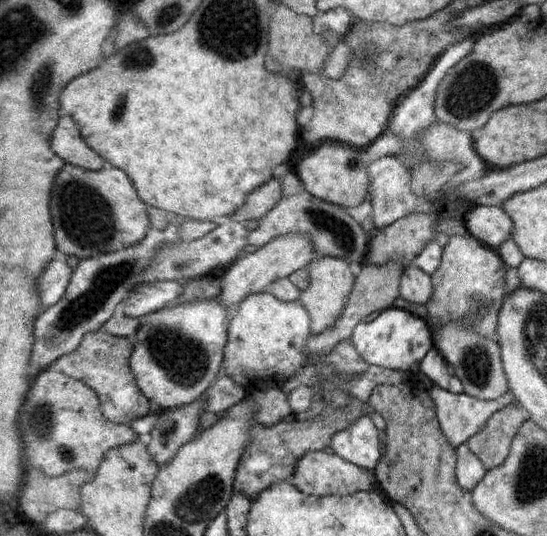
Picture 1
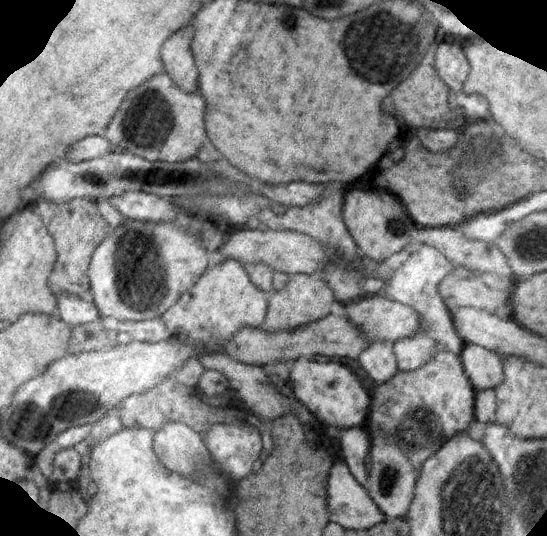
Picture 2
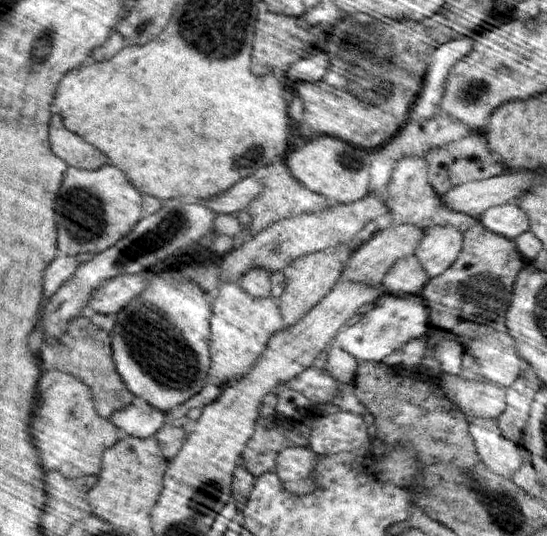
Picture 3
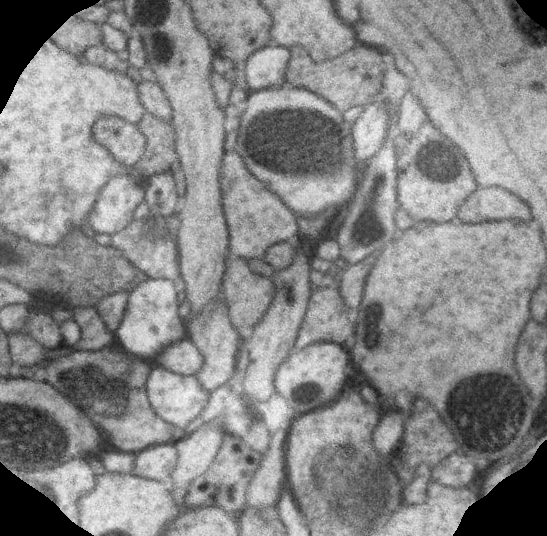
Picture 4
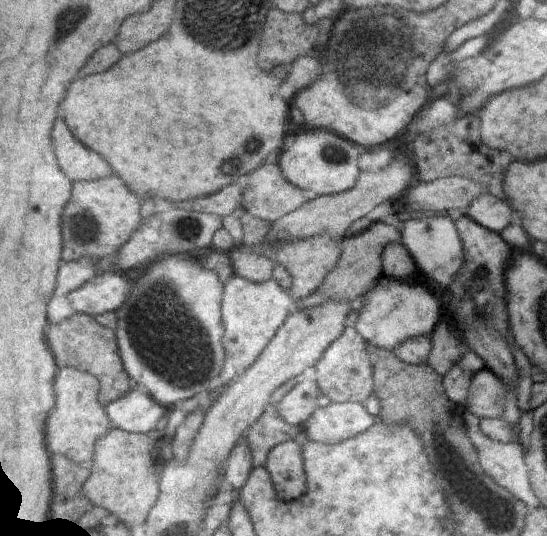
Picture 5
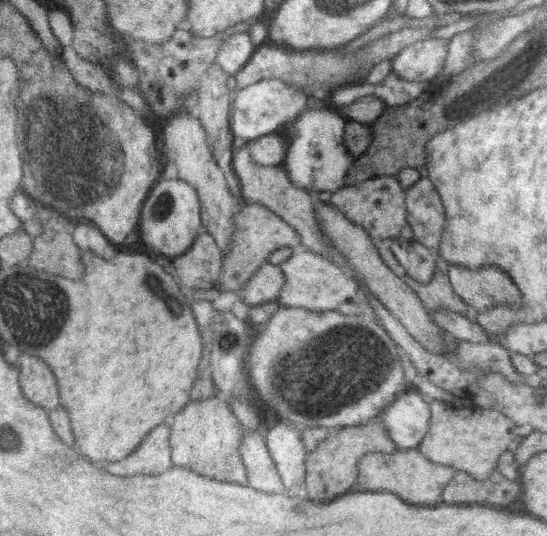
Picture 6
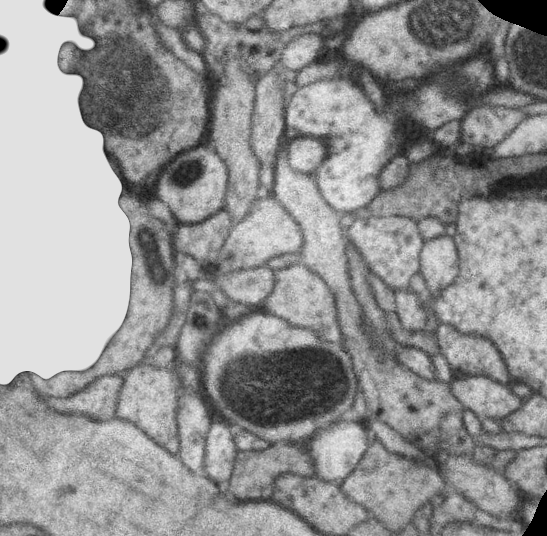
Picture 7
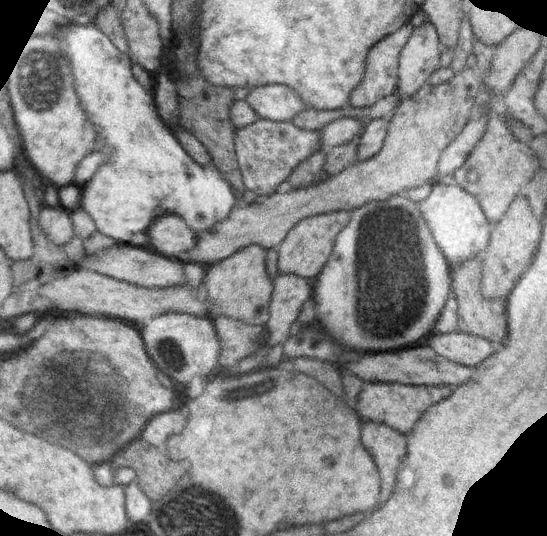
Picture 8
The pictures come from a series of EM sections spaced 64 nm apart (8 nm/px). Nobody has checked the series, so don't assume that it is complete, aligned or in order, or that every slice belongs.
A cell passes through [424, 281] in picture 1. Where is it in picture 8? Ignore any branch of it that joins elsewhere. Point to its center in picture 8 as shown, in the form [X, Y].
[170, 235]

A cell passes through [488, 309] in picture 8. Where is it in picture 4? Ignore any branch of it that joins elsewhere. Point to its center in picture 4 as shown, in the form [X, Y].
[353, 79]

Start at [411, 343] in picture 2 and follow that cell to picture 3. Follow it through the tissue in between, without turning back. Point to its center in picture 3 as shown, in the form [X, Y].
[439, 249]

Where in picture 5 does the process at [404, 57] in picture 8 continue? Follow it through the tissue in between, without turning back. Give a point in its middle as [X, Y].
[241, 526]

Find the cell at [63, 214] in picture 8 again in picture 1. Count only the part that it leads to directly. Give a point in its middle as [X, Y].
[491, 227]

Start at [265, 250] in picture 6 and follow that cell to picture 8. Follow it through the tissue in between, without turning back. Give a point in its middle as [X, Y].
[238, 282]

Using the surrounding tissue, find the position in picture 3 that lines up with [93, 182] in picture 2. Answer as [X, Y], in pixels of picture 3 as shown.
[73, 304]

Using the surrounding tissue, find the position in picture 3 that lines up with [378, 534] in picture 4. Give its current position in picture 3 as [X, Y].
[383, 6]

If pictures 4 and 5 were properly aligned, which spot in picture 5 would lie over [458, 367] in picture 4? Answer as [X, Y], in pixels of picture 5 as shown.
[214, 67]

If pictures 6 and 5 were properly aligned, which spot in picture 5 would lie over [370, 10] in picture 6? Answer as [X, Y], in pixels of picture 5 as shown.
[542, 348]

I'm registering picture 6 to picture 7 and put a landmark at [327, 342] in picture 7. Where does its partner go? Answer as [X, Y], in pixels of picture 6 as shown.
[352, 314]

